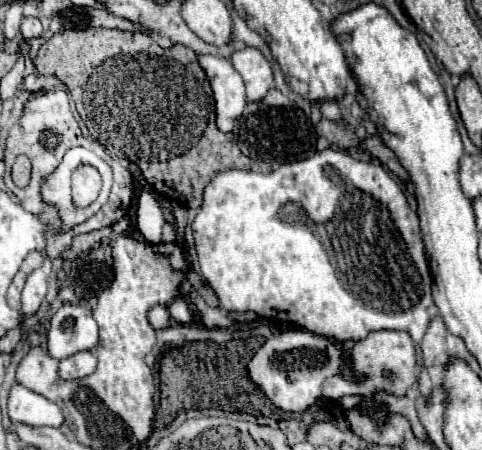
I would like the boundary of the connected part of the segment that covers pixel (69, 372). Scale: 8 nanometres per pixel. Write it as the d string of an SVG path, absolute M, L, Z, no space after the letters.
M92 351L76 353L76 355L60 361L58 375L62 379L82 379L82 377L90 375L96 369L96 363L98 363L98 359Z

